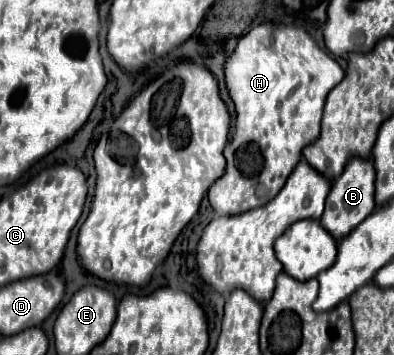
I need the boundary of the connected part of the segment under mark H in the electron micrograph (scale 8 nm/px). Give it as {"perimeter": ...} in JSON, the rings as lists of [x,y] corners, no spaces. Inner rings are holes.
{"perimeter":[[[260,23],[242,35],[234,47],[234,53],[226,59],[226,85],[236,105],[236,125],[228,147],[224,149],[226,169],[220,179],[208,191],[208,199],[216,213],[236,215],[266,205],[286,183],[288,175],[302,157],[302,149],[320,135],[320,119],[328,91],[340,83],[344,69],[326,51],[322,51],[312,35],[294,25]]]}

